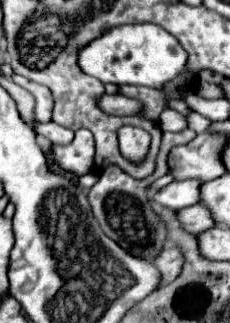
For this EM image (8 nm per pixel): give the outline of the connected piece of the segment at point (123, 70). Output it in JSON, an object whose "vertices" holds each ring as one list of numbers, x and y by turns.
{"vertices":[[133,24,117,26,89,42,79,52,77,62,85,74,113,84,141,84,149,88,163,88,167,82,187,74,187,52,179,40,157,24]]}

